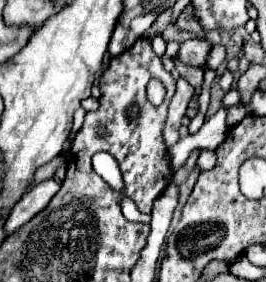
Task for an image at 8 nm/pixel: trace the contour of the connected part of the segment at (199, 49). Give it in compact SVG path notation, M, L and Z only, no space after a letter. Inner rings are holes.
M192 38L192 40L182 42L182 46L178 50L178 58L190 66L204 66L210 50L212 50L210 42L200 40L200 38Z

